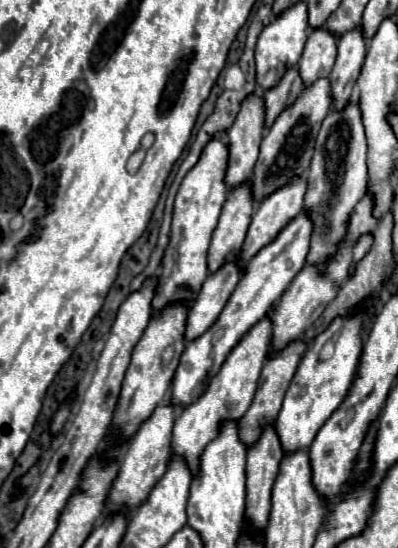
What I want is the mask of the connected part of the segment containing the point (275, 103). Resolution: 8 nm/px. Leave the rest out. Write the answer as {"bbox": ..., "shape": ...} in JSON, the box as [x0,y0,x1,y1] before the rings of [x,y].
{"bbox":[263,68,303,128],"shape":[[[291,68],[283,76],[283,82],[279,82],[279,86],[275,86],[275,90],[267,90],[265,92],[265,96],[263,96],[263,104],[265,104],[265,128],[271,128],[275,118],[285,108],[293,106],[293,102],[301,94],[301,90],[303,90],[303,82],[299,78],[299,70]]]}

